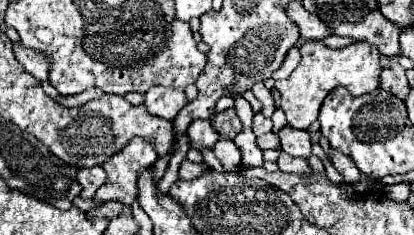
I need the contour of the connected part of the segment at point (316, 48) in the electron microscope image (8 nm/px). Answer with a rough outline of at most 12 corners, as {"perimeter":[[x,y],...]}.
{"perimeter":[[369,42],[301,46],[299,66],[275,82],[287,124],[307,130],[325,96],[379,88]]}

